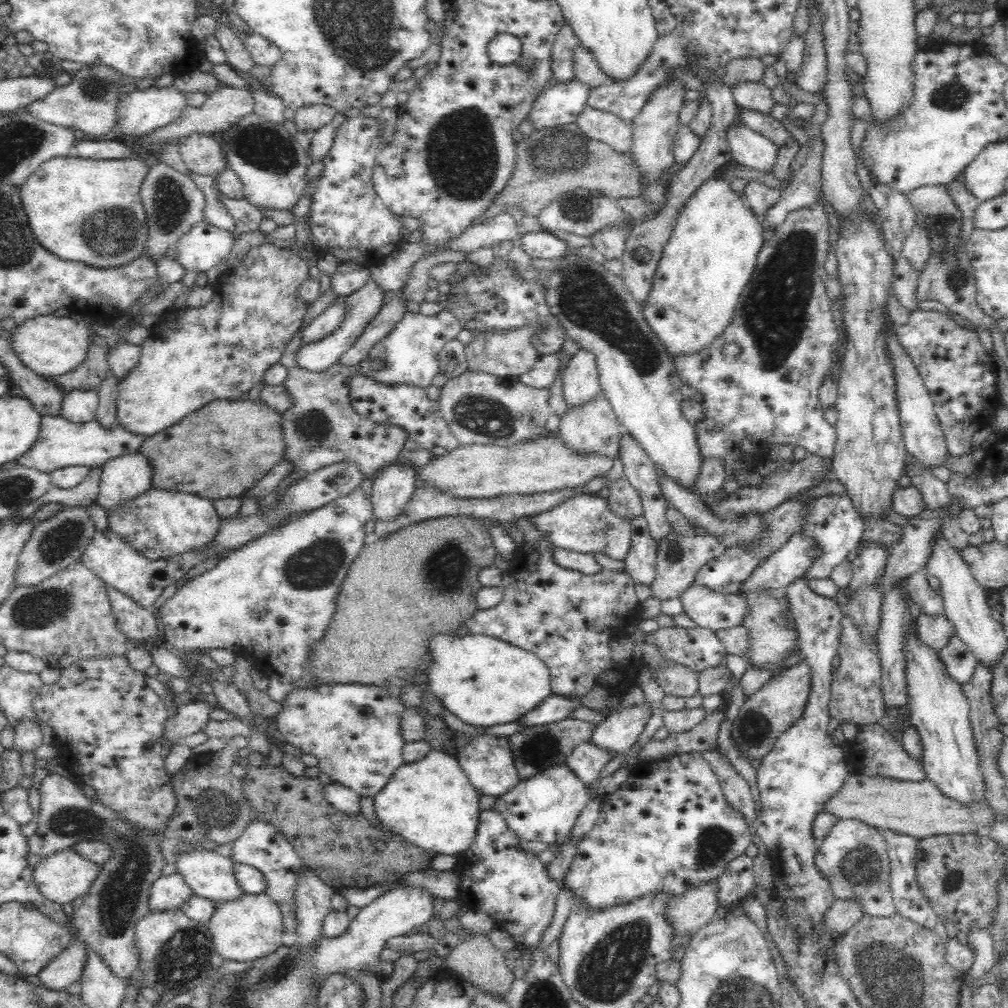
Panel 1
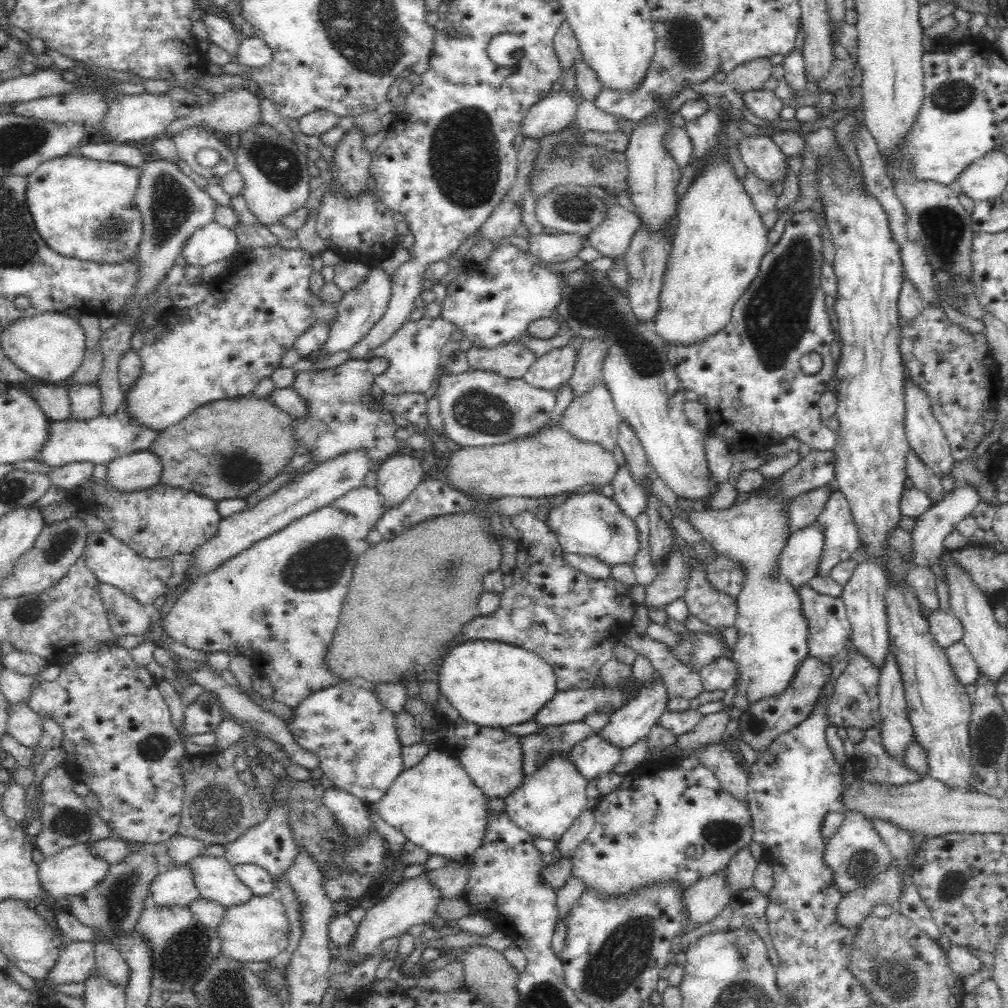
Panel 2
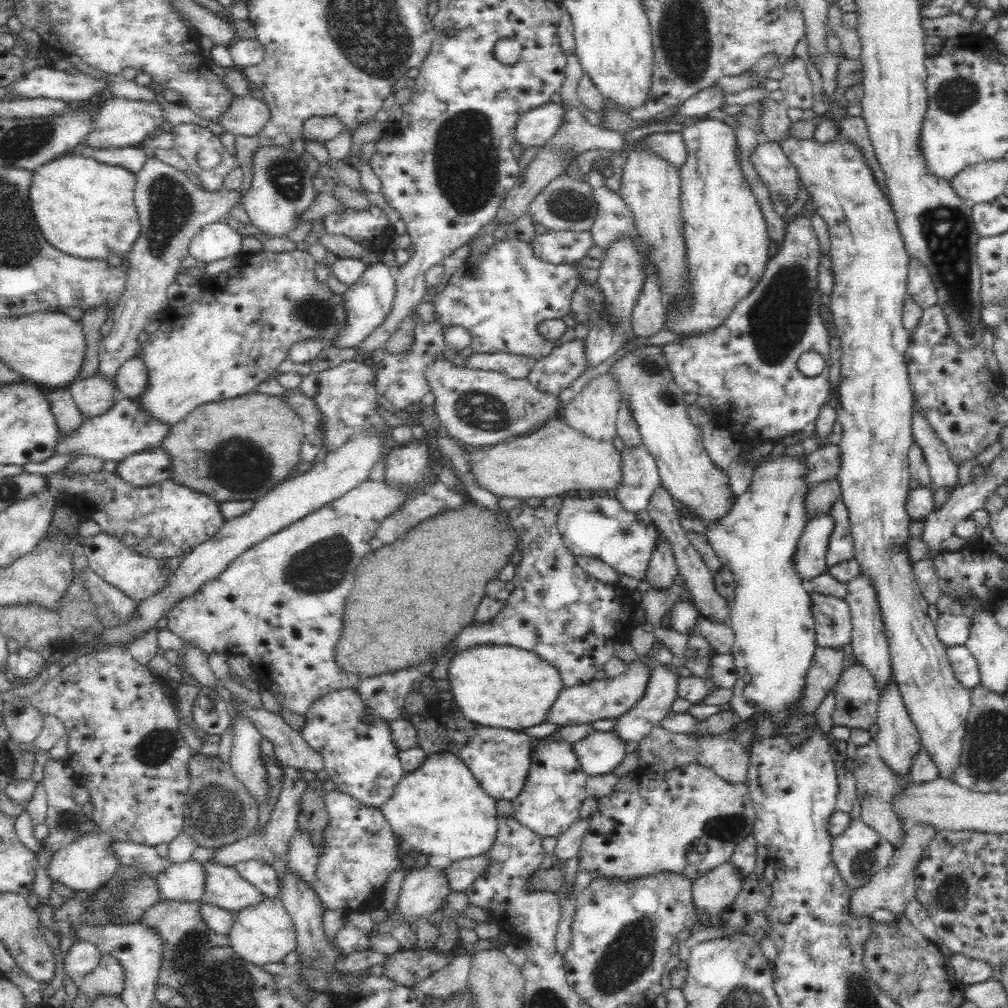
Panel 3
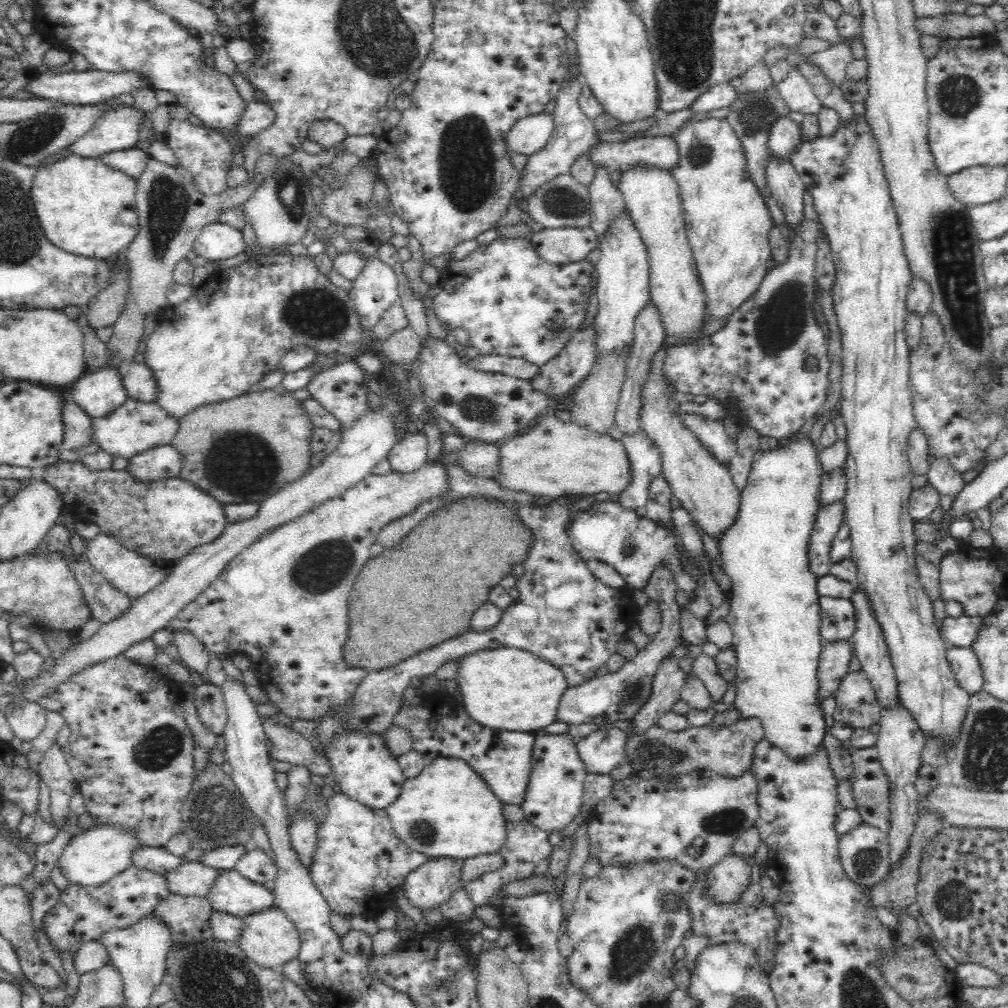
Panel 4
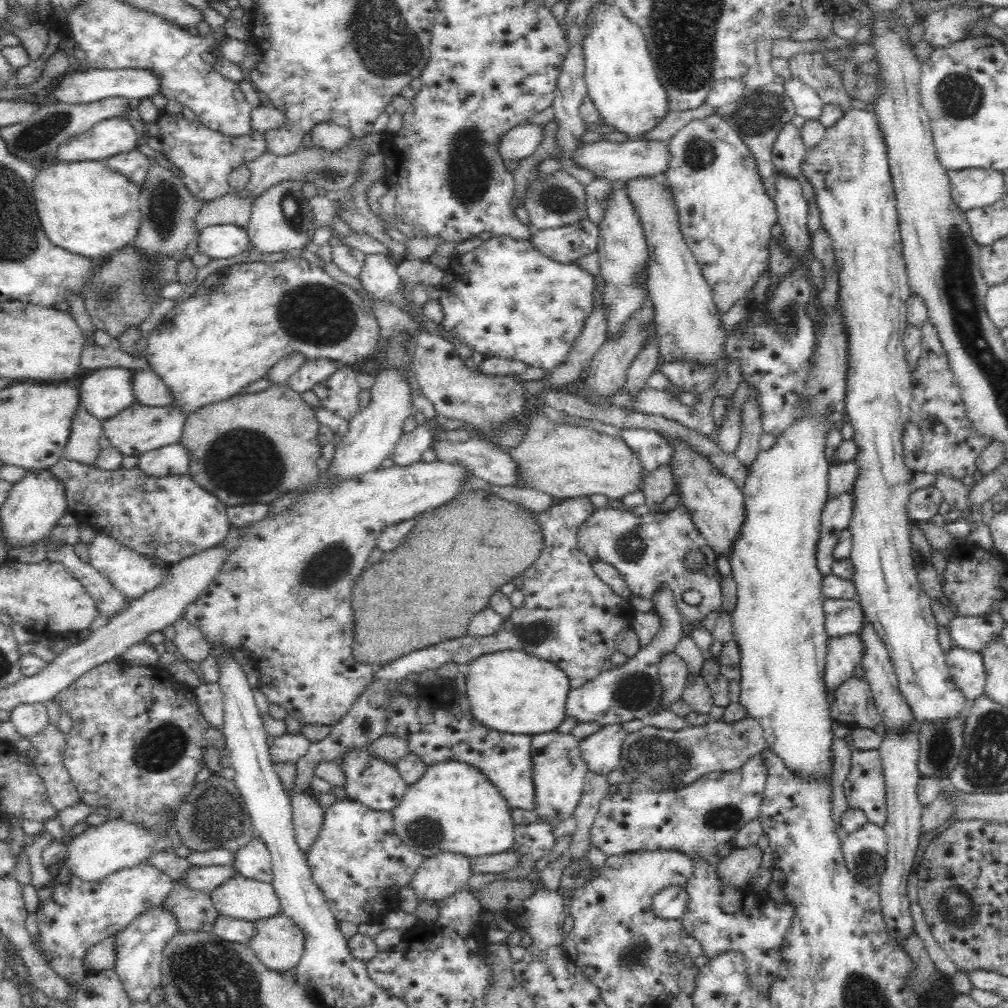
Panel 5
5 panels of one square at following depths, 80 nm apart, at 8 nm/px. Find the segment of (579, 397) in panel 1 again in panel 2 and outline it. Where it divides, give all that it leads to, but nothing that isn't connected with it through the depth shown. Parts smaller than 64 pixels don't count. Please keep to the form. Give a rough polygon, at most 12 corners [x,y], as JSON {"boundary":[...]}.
{"boundary":[[584,341],[566,382],[574,397],[592,392],[601,380],[606,345]]}

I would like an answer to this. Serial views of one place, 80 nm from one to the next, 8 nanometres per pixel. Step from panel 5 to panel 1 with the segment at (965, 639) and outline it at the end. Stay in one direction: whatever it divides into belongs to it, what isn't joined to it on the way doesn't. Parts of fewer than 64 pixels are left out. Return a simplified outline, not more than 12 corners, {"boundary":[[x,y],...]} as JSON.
{"boundary":[[920,614],[918,640],[934,650],[955,634],[945,615]]}

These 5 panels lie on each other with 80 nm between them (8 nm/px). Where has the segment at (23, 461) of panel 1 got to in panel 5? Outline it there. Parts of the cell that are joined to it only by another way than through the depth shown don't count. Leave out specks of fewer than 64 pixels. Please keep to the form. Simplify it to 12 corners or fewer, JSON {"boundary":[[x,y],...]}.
{"boundary":[[134,400],[102,419],[122,456],[178,443],[186,413]]}

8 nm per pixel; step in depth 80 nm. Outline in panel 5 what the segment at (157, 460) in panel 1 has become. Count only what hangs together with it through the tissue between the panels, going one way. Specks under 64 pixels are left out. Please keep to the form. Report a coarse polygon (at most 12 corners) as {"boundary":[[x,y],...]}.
{"boundary":[[286,383],[187,414],[190,479],[225,505],[318,480],[314,409]]}

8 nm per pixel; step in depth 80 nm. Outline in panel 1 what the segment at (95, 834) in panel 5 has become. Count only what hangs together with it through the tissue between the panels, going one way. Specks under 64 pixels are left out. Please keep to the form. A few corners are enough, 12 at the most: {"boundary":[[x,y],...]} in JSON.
{"boundary":[[68,848],[42,857],[40,895],[69,909],[99,871]]}

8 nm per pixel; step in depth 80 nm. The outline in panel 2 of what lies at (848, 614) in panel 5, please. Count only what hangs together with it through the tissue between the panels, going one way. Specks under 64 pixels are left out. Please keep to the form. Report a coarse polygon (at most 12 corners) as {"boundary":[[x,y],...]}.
{"boundary":[[796,587],[808,655],[829,665],[853,633],[841,597]]}

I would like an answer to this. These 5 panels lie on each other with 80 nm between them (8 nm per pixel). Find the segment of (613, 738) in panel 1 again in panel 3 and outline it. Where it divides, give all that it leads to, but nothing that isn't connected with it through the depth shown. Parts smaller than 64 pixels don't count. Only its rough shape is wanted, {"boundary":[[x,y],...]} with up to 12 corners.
{"boundary":[[655,663],[642,698],[614,720],[626,744],[668,716],[676,670]]}

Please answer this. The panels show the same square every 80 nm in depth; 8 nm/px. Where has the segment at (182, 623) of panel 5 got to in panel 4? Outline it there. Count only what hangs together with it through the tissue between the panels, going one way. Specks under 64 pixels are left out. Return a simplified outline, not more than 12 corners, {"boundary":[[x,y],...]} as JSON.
{"boundary":[[188,631],[174,632],[179,662],[207,680],[212,654]]}

